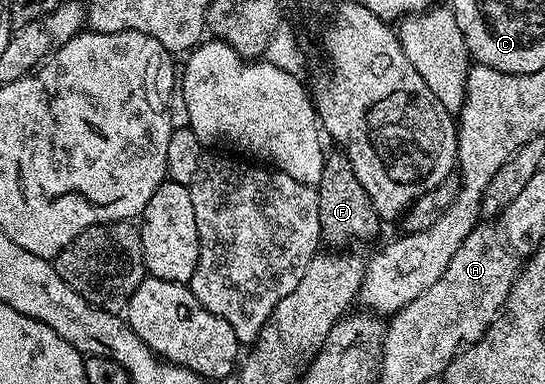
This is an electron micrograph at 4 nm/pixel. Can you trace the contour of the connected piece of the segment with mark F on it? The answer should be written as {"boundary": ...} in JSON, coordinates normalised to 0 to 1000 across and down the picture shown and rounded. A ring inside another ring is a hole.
{"boundary":[[[600,401],[594,451],[587,451],[587,471],[580,479],[580,495],[593,635],[609,643],[635,643],[650,638],[655,622],[679,622],[692,607],[697,565],[675,503],[668,503],[668,482],[661,482],[653,451],[646,451],[646,419],[639,419],[635,404]]]}

